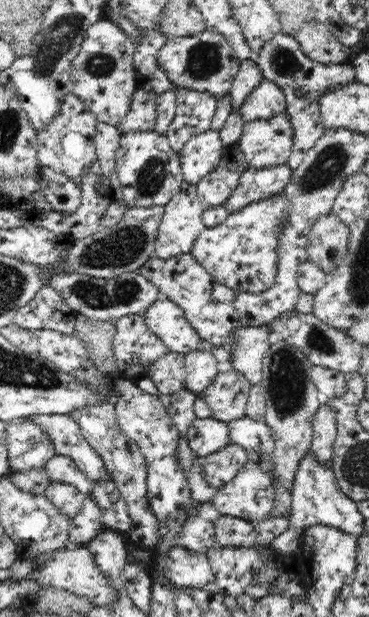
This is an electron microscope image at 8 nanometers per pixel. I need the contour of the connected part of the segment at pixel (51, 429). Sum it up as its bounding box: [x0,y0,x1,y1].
[22,415,111,484]

